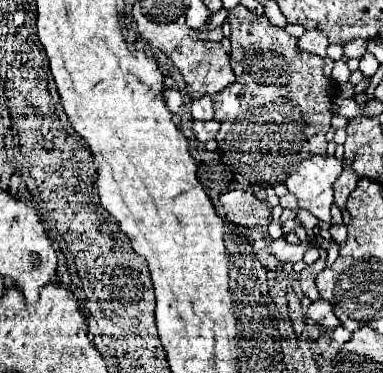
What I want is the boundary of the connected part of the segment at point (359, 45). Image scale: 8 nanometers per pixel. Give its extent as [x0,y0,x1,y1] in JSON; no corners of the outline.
[344,39,366,59]

